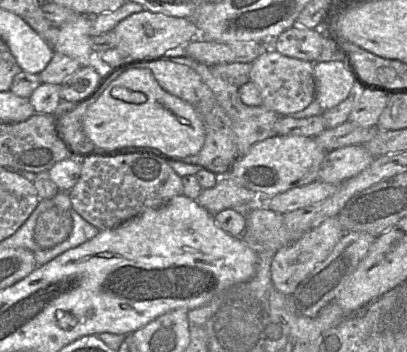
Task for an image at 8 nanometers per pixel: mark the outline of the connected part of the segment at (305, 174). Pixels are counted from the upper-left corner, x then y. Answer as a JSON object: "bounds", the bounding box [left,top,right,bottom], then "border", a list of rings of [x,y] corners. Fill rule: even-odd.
{"bounds":[228,135,326,196],"border":[[[275,135],[257,142],[245,155],[240,156],[228,176],[262,196],[271,196],[316,181],[326,154],[314,137]]]}

